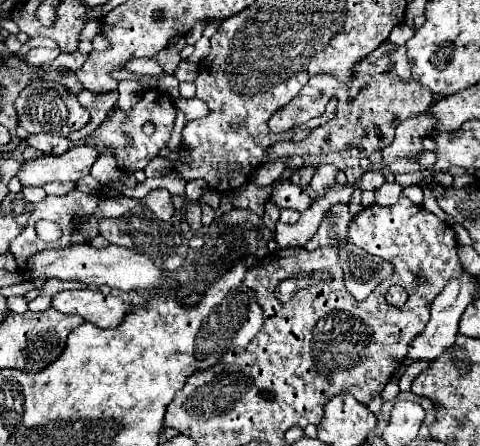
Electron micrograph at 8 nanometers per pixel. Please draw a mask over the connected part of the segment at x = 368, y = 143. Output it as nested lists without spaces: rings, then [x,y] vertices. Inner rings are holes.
[[[384,42],[380,48],[376,48],[368,58],[364,58],[356,70],[354,82],[348,86],[338,86],[338,82],[332,82],[332,92],[338,98],[338,110],[332,120],[326,124],[314,128],[310,136],[302,142],[292,140],[280,140],[272,144],[268,150],[270,160],[286,158],[286,156],[304,156],[304,154],[332,154],[332,152],[348,152],[354,158],[366,158],[372,150],[382,150],[388,144],[392,144],[394,128],[418,114],[426,112],[428,106],[432,106],[434,96],[424,88],[422,84],[416,84],[410,76],[410,64],[406,56],[406,48]]]

